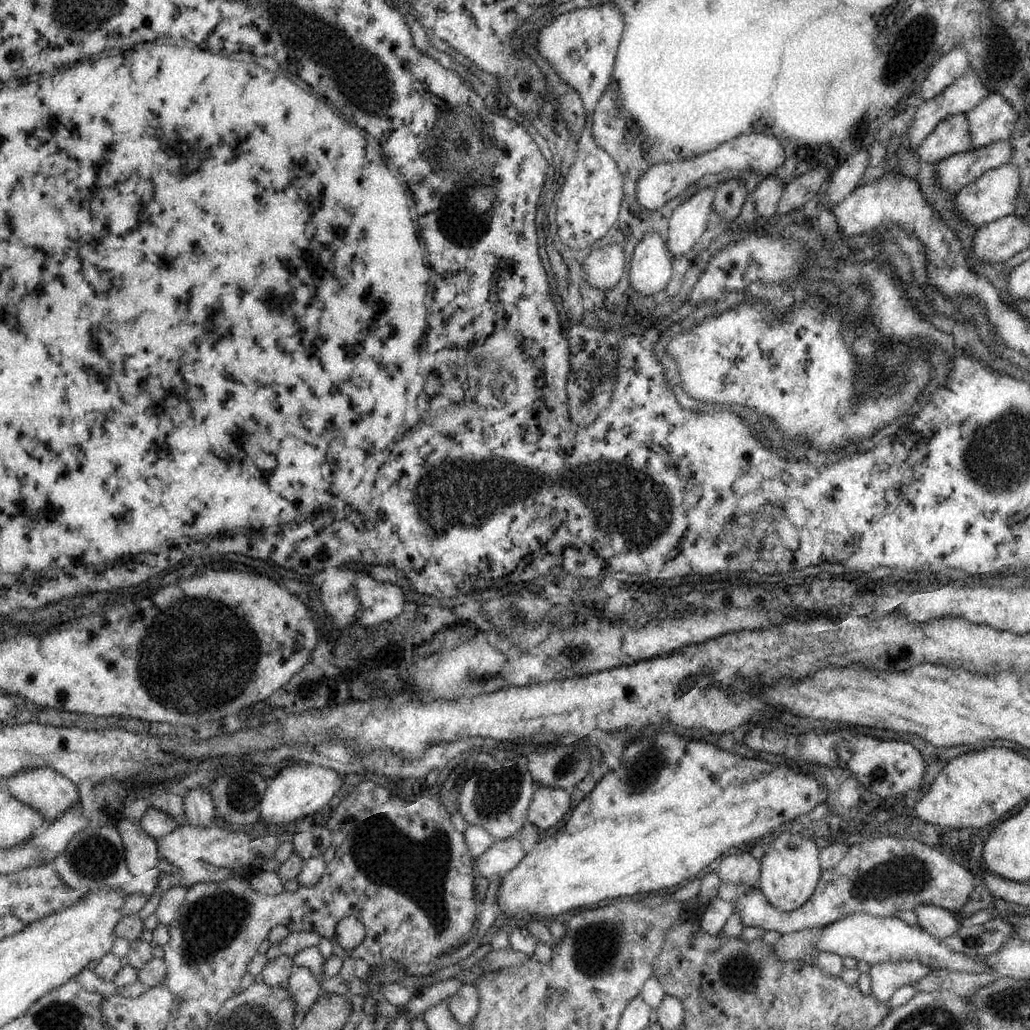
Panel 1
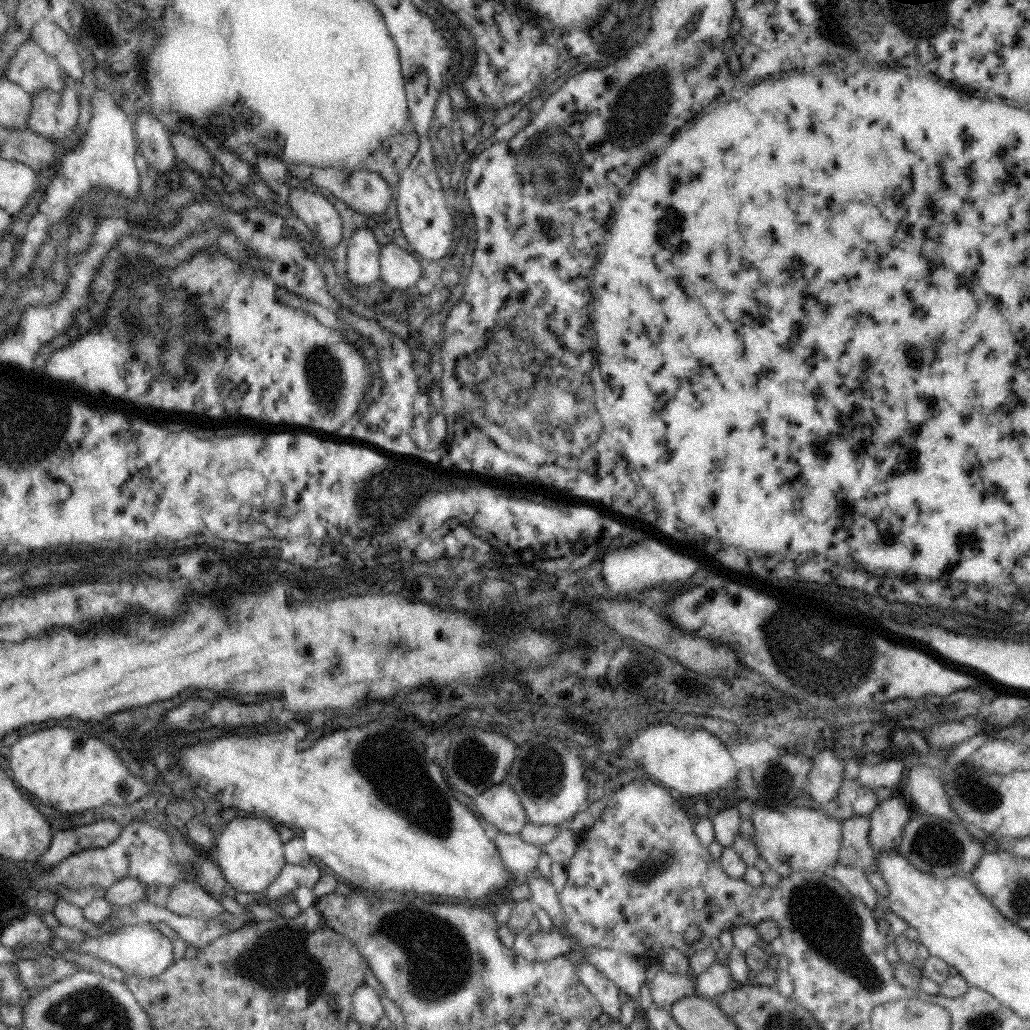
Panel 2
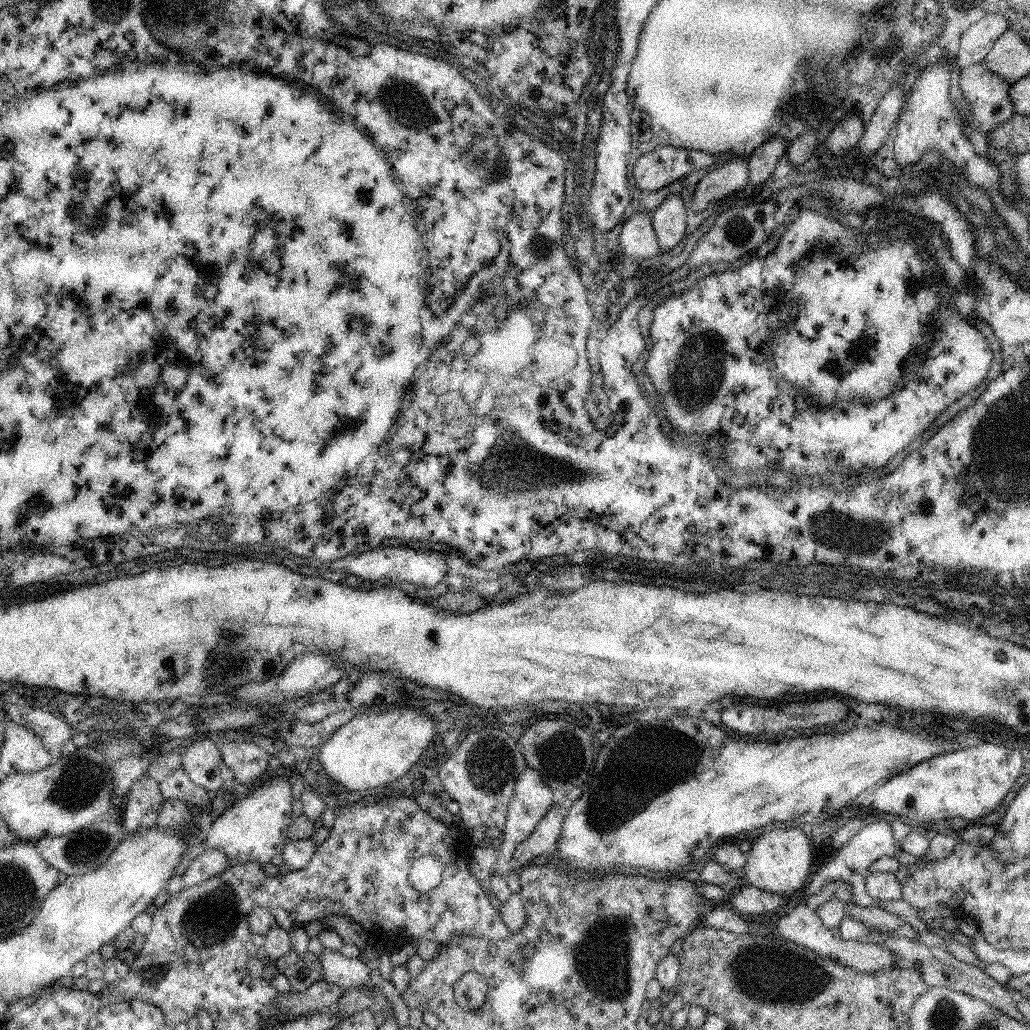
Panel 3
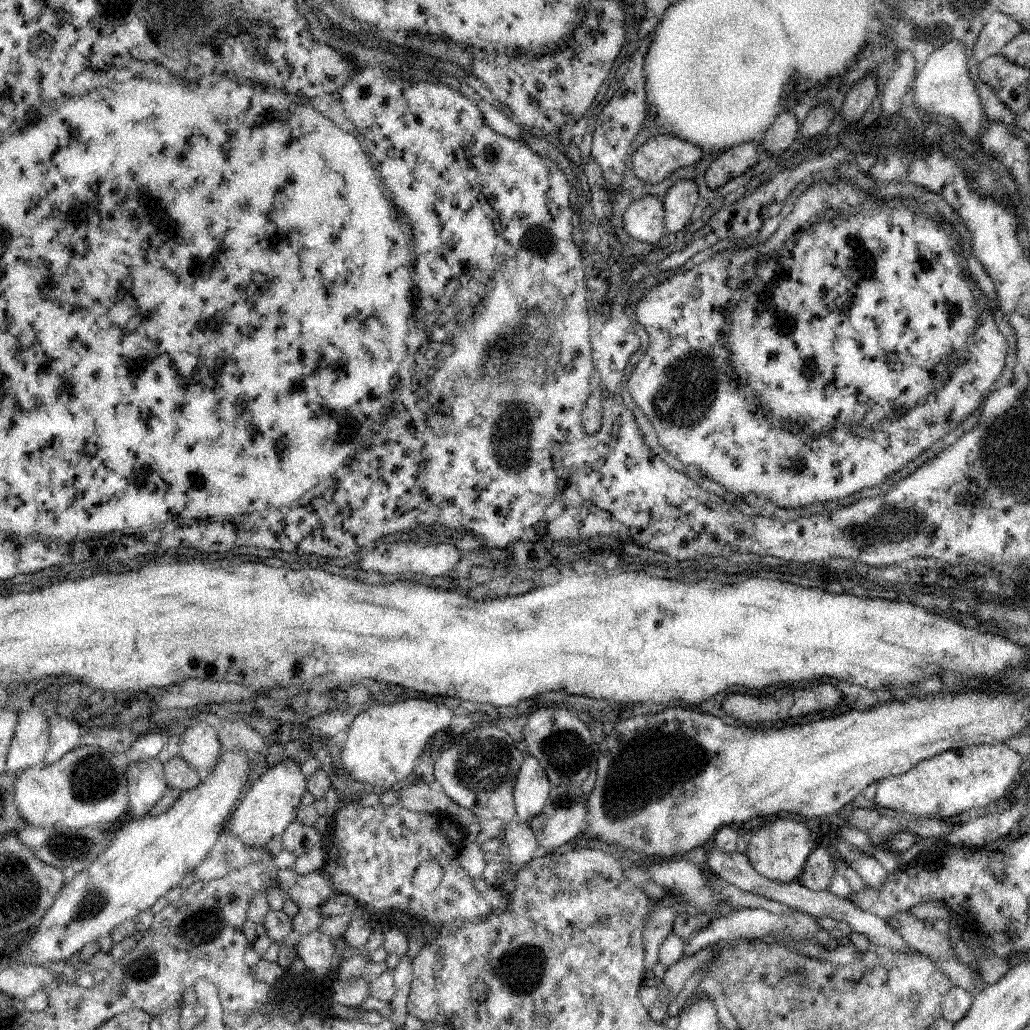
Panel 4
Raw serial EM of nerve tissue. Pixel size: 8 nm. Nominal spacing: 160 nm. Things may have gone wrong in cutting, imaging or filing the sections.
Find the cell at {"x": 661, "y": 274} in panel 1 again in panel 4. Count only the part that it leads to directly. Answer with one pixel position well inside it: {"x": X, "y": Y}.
{"x": 679, "y": 202}

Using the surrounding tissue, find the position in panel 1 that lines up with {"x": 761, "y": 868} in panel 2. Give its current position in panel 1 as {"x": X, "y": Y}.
{"x": 284, "y": 864}

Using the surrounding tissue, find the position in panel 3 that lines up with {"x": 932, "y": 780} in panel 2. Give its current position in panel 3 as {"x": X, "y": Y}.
{"x": 102, "y": 784}

